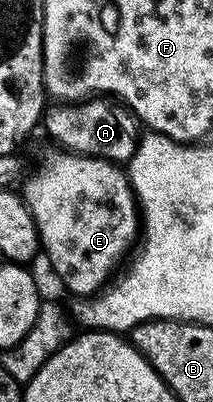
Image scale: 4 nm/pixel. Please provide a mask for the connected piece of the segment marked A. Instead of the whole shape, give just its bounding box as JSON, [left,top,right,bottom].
[44,96,140,163]

